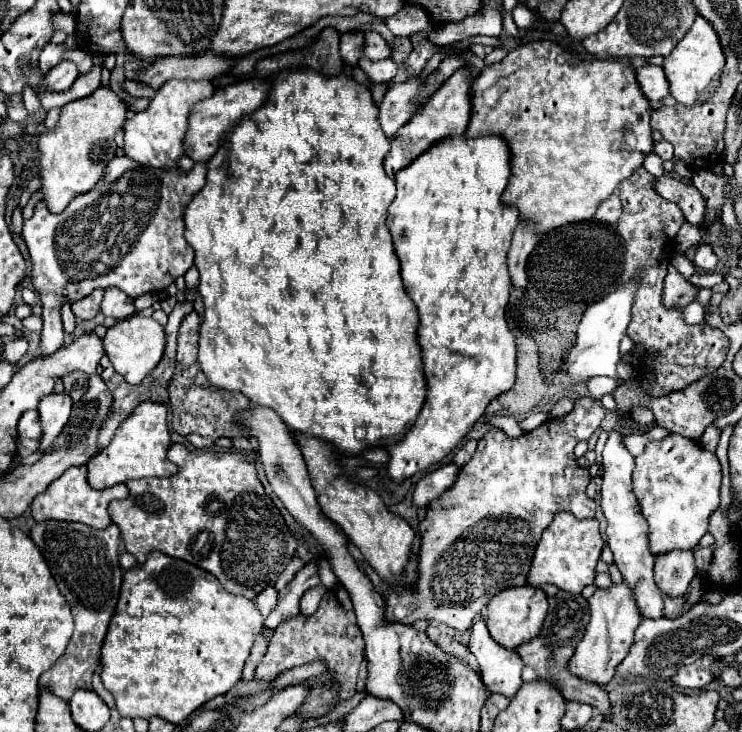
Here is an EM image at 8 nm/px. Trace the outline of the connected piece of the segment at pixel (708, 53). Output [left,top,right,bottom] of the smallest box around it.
[664,16,724,106]

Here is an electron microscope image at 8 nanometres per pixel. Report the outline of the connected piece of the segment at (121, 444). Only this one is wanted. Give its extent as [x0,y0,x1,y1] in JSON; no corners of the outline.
[88,404,178,490]

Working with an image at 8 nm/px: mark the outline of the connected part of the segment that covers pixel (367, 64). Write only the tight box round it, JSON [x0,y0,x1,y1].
[360,58,398,82]

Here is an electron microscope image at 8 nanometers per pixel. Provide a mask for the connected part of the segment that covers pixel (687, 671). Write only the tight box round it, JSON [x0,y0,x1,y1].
[672,656,718,688]

